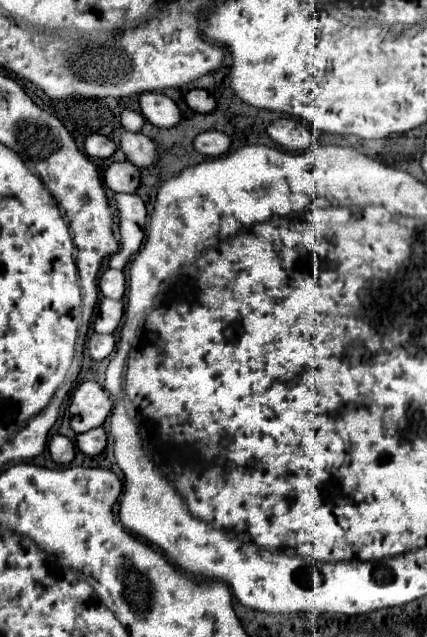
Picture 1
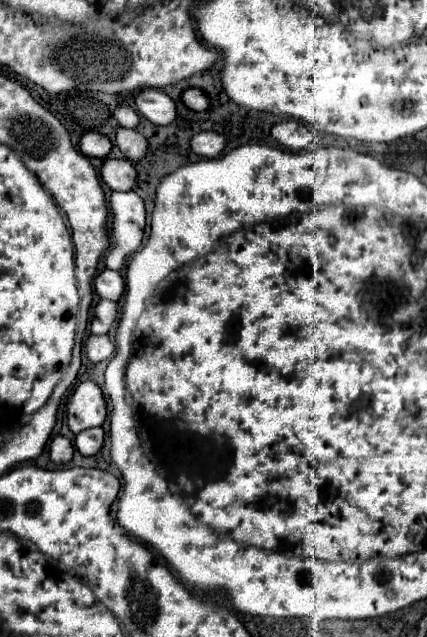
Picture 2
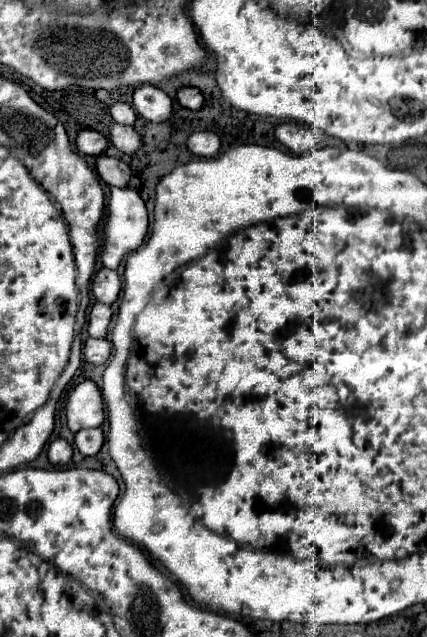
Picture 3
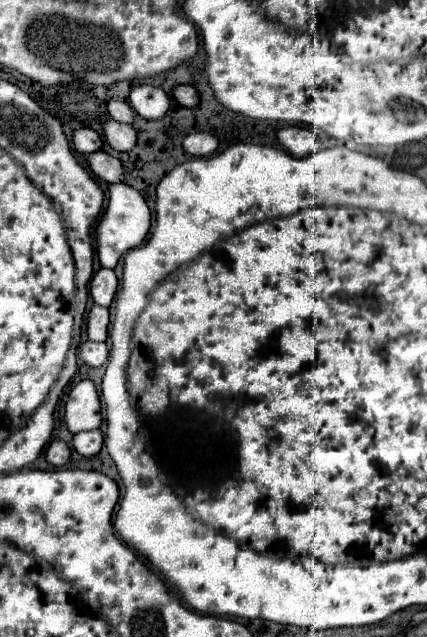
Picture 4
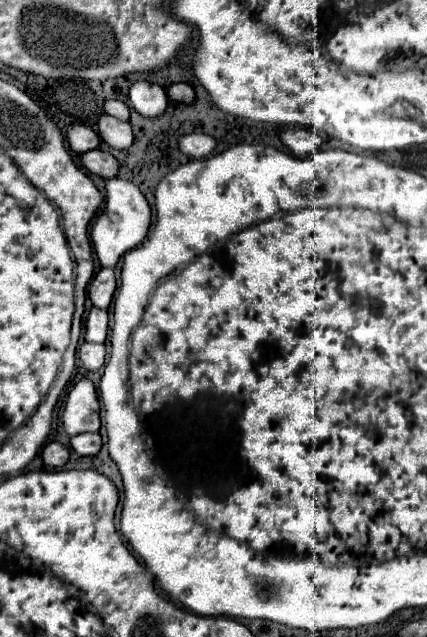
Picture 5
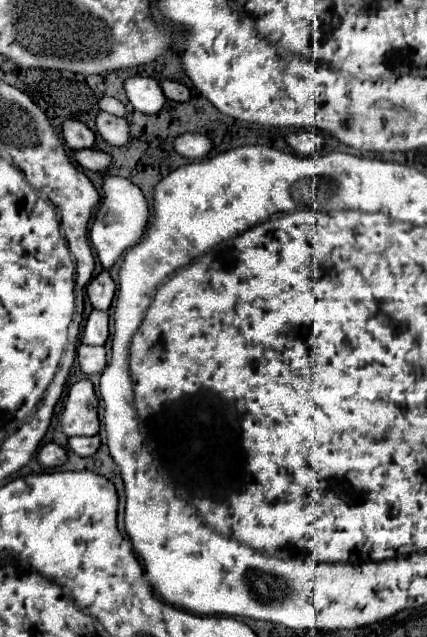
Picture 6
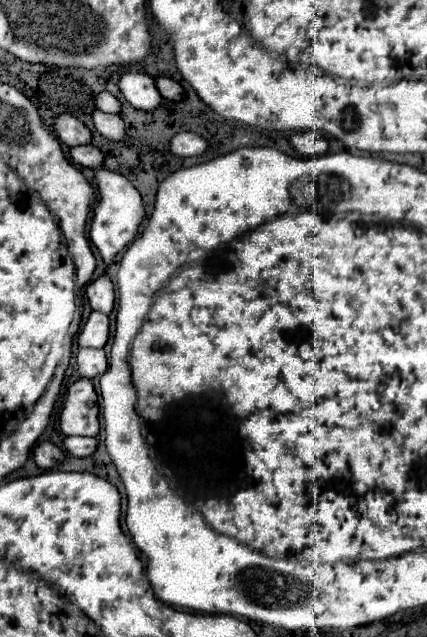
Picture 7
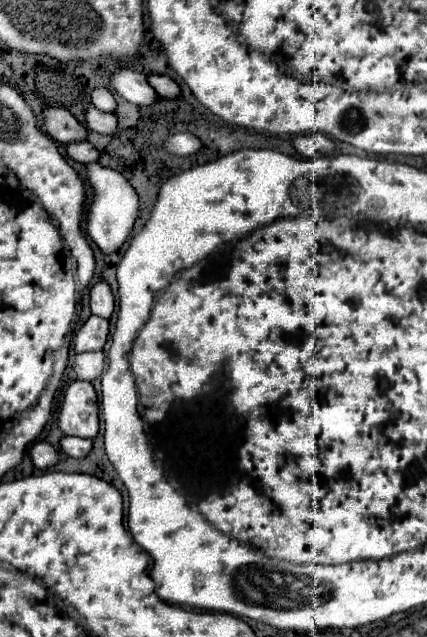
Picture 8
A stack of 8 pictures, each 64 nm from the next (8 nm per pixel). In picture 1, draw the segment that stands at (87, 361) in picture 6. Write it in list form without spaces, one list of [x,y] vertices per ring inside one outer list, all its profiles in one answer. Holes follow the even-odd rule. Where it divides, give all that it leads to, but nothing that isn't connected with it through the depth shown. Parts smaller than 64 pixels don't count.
[[[92,334],[88,340],[88,354],[92,360],[104,360],[114,350],[114,336],[112,334]]]

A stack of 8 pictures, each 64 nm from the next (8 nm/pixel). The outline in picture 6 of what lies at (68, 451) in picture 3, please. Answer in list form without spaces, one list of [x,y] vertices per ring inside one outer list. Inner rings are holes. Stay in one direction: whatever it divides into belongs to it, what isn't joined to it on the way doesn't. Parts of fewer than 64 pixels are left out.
[[[48,442],[38,450],[36,458],[42,468],[58,468],[66,462],[66,450],[54,442]]]

